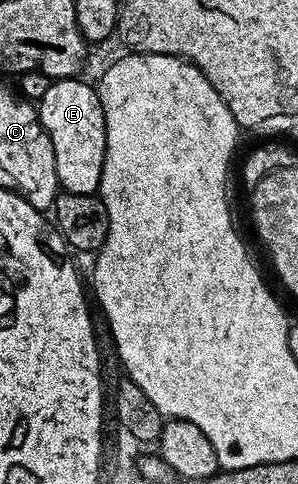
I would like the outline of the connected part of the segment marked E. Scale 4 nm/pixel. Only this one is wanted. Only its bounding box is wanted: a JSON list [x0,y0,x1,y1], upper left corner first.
[37,77,107,195]

